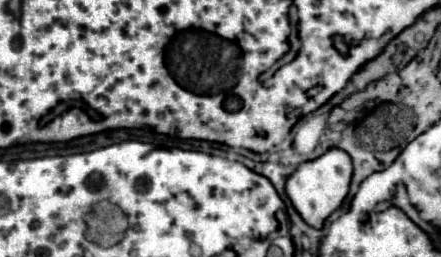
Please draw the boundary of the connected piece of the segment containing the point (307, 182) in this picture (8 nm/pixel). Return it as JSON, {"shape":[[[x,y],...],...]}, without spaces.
{"shape":[[[327,150],[319,158],[299,164],[289,174],[289,178],[285,182],[285,194],[289,196],[295,210],[301,214],[301,218],[309,226],[321,228],[325,218],[341,206],[343,198],[349,192],[349,182],[351,182],[351,158],[349,158],[349,154],[343,154],[343,150]]]}

